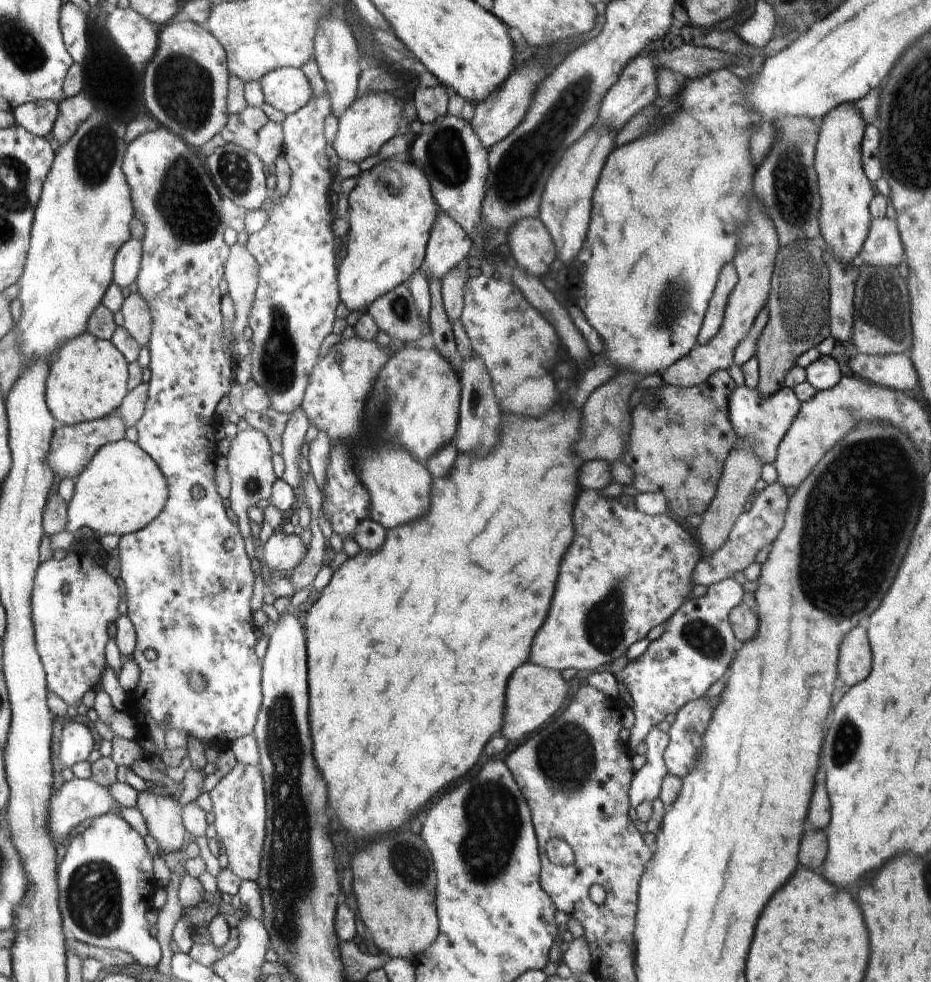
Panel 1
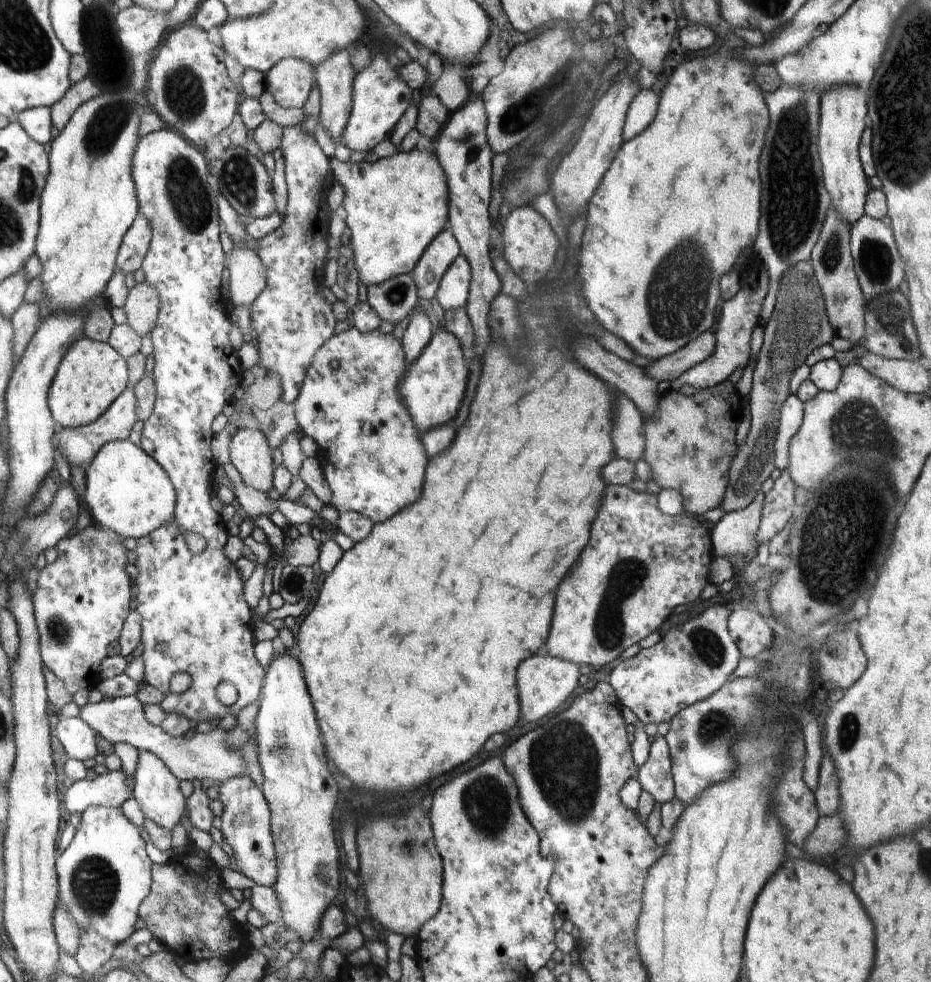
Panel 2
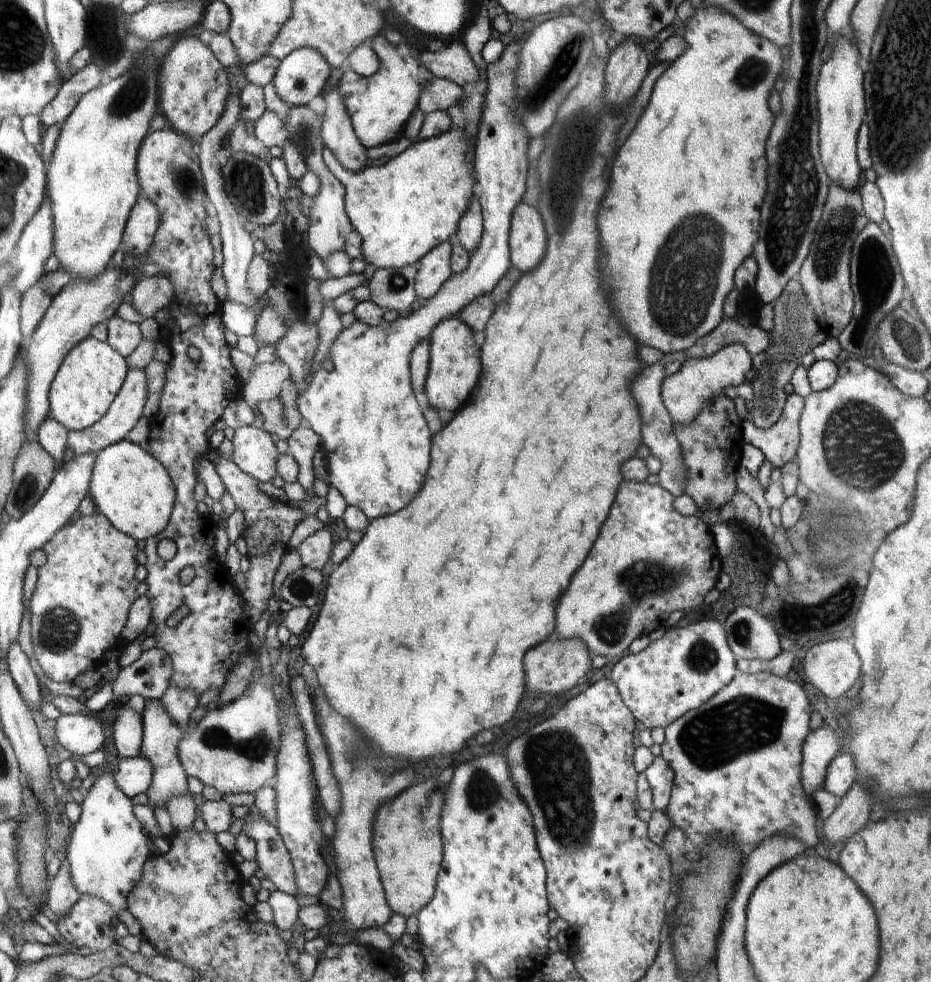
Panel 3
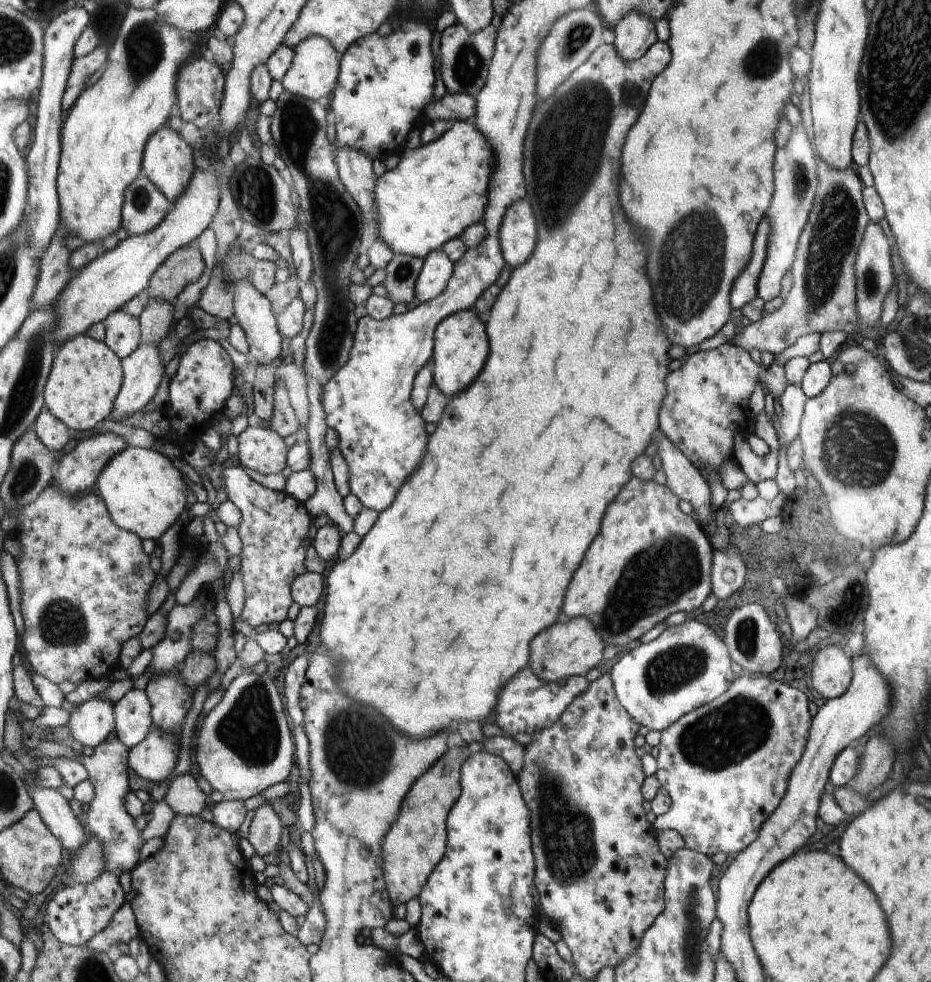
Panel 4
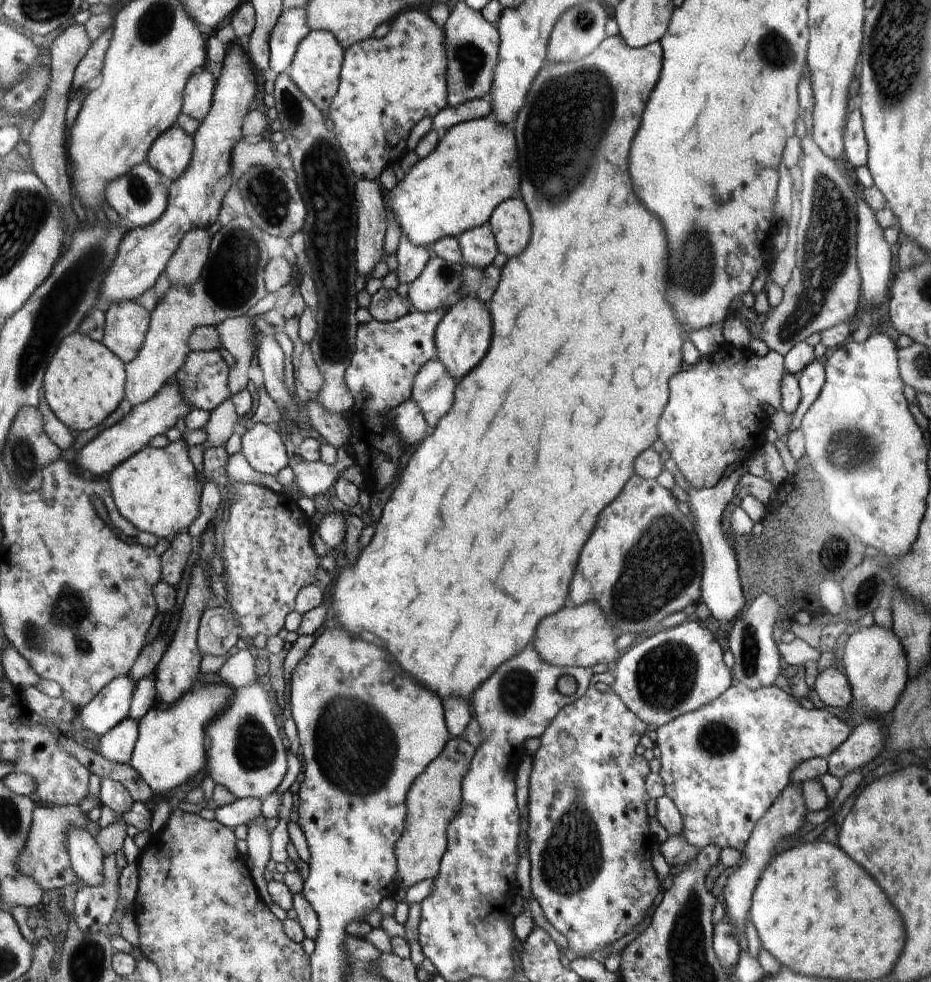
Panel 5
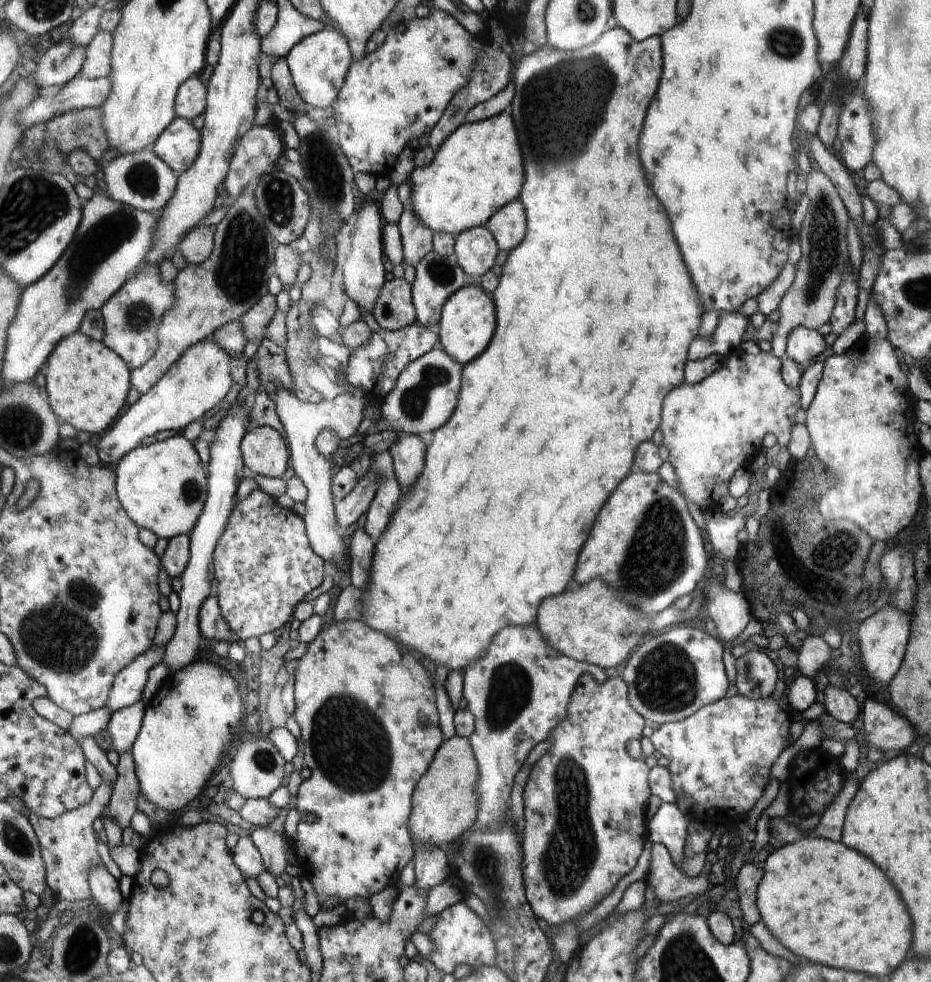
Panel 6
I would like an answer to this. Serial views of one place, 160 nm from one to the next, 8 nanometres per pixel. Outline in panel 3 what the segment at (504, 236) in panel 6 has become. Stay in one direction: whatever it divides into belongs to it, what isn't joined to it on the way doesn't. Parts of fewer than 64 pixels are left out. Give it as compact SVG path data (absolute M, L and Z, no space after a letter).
M520 201L511 216L509 257L521 272L534 270L546 252L543 218L534 205Z

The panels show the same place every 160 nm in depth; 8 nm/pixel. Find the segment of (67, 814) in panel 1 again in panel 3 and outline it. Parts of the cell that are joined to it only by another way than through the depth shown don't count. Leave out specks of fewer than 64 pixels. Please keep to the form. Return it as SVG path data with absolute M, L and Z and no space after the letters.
M144 755L122 759L113 774L117 785L130 797L146 793L154 780L154 765Z

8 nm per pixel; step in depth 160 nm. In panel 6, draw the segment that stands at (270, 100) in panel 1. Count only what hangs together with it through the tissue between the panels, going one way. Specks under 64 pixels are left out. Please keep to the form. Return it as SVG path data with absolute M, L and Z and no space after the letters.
M326 26L321 31L303 38L290 49L285 57L293 83L304 103L328 109L328 106L335 102L334 98L341 92L347 78L346 72L349 72L352 64L353 54L350 54L351 48L348 48L348 43L338 29Z

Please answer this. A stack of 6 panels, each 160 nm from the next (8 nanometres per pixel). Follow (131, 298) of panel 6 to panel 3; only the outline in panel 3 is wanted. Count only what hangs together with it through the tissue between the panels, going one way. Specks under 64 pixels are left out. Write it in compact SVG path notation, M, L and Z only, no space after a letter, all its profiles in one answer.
M114 315L106 322L107 343L121 353L122 357L128 358L137 350L138 343L142 340L138 323L125 321Z

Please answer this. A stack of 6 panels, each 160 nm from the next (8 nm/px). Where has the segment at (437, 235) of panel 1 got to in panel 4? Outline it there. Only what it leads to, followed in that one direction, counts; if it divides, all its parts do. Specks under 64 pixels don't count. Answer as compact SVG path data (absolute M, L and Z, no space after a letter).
M442 249L432 251L424 260L415 282L415 297L421 303L441 295L453 273L453 262Z

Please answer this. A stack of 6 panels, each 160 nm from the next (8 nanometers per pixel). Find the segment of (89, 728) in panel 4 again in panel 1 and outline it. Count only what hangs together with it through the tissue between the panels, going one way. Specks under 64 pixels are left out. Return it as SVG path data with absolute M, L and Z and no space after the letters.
M70 719L61 730L59 759L67 768L86 761L94 748L94 738L86 725Z

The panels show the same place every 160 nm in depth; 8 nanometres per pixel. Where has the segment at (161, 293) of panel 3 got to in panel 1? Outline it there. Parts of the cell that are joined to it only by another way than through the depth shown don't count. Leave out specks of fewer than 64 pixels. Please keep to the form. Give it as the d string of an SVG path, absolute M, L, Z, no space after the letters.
M138 292L131 293L123 301L121 311L124 316L123 328L126 328L141 348L146 347L152 331L152 318L146 300Z

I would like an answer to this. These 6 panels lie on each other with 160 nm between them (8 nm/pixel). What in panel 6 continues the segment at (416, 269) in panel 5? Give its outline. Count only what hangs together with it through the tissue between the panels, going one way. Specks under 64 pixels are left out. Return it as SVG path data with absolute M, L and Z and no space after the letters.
M412 203L403 206L397 225L401 232L403 261L415 267L425 254L433 250L434 232L415 215Z

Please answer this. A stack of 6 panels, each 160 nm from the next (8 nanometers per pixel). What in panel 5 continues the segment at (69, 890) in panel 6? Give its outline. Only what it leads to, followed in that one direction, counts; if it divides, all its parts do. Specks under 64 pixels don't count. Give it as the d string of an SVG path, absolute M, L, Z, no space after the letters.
M37 805L34 811L29 832L29 842L23 854L19 857L18 866L32 875L43 890L64 888L64 886L80 885L75 870L71 867L70 855L67 851L67 836L71 829L87 830L90 826L87 817L88 807L65 805L62 807L48 807Z

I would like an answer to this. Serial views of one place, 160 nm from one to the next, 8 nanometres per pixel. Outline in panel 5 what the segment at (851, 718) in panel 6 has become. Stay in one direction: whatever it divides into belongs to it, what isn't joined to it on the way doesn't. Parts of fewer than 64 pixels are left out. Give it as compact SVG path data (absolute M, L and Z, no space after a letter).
M828 667L815 678L815 690L825 706L846 710L853 700L846 674Z

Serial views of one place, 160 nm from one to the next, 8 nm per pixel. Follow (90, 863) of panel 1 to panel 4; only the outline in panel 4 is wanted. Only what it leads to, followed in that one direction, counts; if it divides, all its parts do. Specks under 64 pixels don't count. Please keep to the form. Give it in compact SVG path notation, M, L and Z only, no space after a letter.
M116 736L95 746L92 755L81 762L90 773L96 794L89 803L83 827L87 830L88 838L96 837L101 842L106 861L104 871L114 873L118 878L121 871L130 871L138 864L140 850L144 846L141 831L136 828L134 818L125 811L124 806L125 794L129 791L129 751L130 748Z

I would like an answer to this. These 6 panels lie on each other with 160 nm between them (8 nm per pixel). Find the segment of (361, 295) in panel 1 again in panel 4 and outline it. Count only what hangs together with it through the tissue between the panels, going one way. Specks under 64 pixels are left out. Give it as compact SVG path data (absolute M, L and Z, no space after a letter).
M456 120L438 140L415 149L406 149L400 155L396 168L377 178L375 201L379 208L380 237L394 253L424 258L432 251L442 249L445 242L460 237L470 225L483 220L489 203L489 186L495 156L489 140L466 121Z

